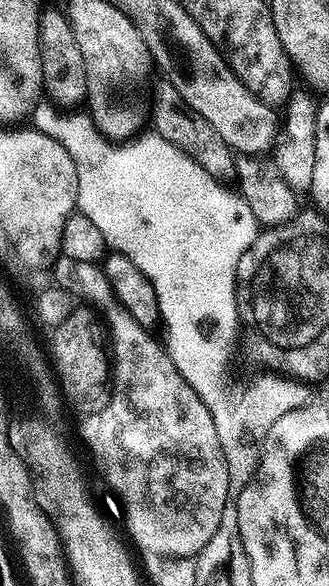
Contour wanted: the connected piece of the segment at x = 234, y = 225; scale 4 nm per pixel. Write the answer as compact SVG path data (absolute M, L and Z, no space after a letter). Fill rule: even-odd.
M37 102L31 112L30 119L33 119L36 122L33 124L36 125L43 124L40 122L45 119L48 122L46 124L48 135L59 139L60 143L71 153L72 159L76 162L76 172L78 173L76 205L79 214L90 217L90 221L94 221L94 226L100 230L105 244L112 251L120 251L126 257L130 257L130 261L134 261L134 265L138 265L138 269L142 269L142 273L146 273L146 277L150 281L150 285L154 287L154 293L156 294L156 301L160 310L159 322L162 325L164 322L162 342L168 351L170 361L174 361L178 373L182 373L182 377L190 385L190 389L194 389L194 393L198 393L202 405L206 405L206 409L210 409L210 417L214 421L214 429L218 429L218 441L224 450L226 465L229 465L232 463L232 451L244 451L244 431L268 431L278 421L282 421L282 417L286 417L291 411L299 410L310 399L310 395L308 395L309 388L303 382L297 381L283 373L264 373L261 379L246 381L238 374L238 371L236 373L235 369L232 368L232 358L235 355L237 358L238 344L242 339L240 314L236 308L236 273L241 264L243 264L246 249L255 241L258 234L258 224L254 213L251 212L250 205L231 186L228 188L228 185L225 185L221 180L215 179L202 165L195 163L190 156L182 153L174 145L170 145L170 141L166 141L160 135L155 133L144 135L145 133L140 133L127 141L113 141L106 137L104 132L96 126L91 114L72 115L69 119L64 119L63 113L60 112L63 110L59 106L53 105L51 102L48 102L49 104L44 102ZM232 439L236 439L236 443L240 443L240 447L232 447Z

